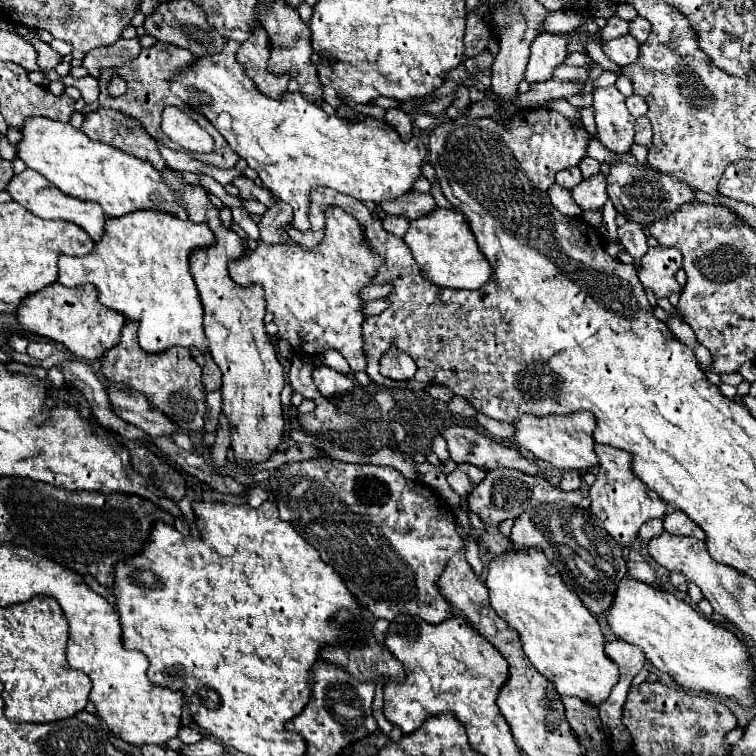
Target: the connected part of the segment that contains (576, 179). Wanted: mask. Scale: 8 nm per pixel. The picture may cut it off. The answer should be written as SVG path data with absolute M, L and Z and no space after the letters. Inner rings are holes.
M570 167L570 169L562 169L556 175L556 183L562 185L564 189L572 189L574 185L578 185L582 181L582 173L578 167Z

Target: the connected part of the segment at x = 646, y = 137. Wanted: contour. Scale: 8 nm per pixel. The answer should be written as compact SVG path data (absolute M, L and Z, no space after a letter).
M640 117L638 119L638 131L636 131L636 143L644 145L644 147L652 147L652 127L648 117Z

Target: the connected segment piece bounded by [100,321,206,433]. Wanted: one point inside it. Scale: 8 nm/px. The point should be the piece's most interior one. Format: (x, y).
(172, 381)

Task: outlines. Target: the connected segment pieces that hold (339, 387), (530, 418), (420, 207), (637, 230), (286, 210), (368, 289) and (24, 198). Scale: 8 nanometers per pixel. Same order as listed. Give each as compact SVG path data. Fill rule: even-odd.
M318 363L312 372L312 379L314 385L318 387L318 391L324 395L324 397L330 397L330 395L338 395L338 393L344 393L344 391L350 391L352 389L352 381L350 377L334 371L332 367L328 365L322 365Z
M588 411L568 413L568 415L550 415L550 417L534 417L534 415L522 415L514 425L514 441L520 445L520 449L530 451L536 459L542 459L554 467L560 469L578 469L588 471L598 463L598 457L594 453L594 441L592 431L596 427L594 415Z
M410 191L406 197L402 197L402 201L386 201L386 205L380 205L380 209L384 209L386 215L406 217L410 221L430 213L434 207L436 207L436 203L434 203L432 195L418 193L418 191Z
M626 221L626 223L618 229L618 235L620 235L620 243L622 243L622 245L626 247L626 251L634 257L634 265L638 267L638 265L640 265L640 257L648 251L644 227L642 227L642 225L634 225L634 221Z
M276 199L276 205L268 207L268 211L264 213L262 221L258 223L258 227L260 227L260 239L264 243L290 243L286 231L282 229L290 221L292 221L290 205L286 205L280 199Z
M366 285L366 287L362 287L360 289L360 299L362 301L372 301L372 299L382 299L382 293L390 293L390 287L388 285L384 285L384 287L380 287L380 285Z
M24 169L22 173L18 173L18 175L14 175L10 179L10 183L6 185L6 191L10 193L12 201L20 203L24 209L28 209L30 213L34 213L34 215L38 215L42 219L62 219L62 221L76 223L92 239L100 239L100 235L104 233L104 211L102 211L102 207L98 203L80 201L80 199L64 195L60 189L54 189L54 185L50 185L40 173Z

